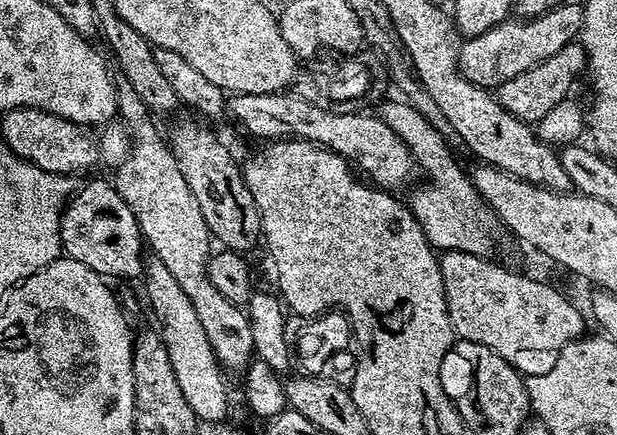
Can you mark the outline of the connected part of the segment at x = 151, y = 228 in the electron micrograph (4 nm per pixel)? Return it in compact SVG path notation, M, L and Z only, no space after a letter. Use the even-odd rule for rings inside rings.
M115 79L115 97L118 118L123 118L124 124L131 123L127 156L113 171L117 193L121 193L125 205L129 205L150 254L165 264L185 297L189 297L220 368L227 373L246 372L255 354L251 321L240 304L221 297L221 293L213 289L213 281L209 281L207 261L213 254L213 236L205 225L205 217L201 217L201 205L197 205L197 197L189 193L189 185L185 185L185 177L181 177L181 169L177 169L177 161L164 136L162 139L150 123L152 112L145 101L137 97L127 79Z

